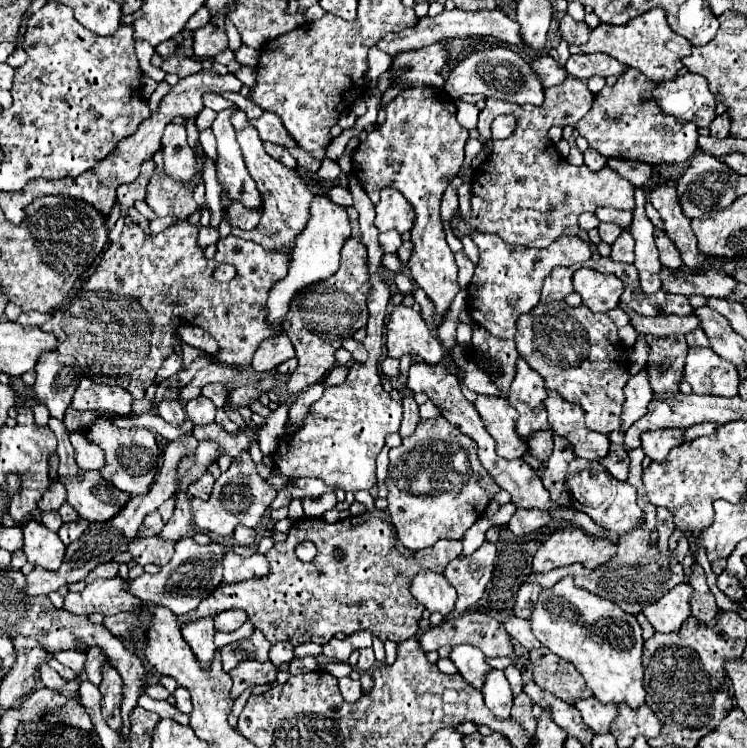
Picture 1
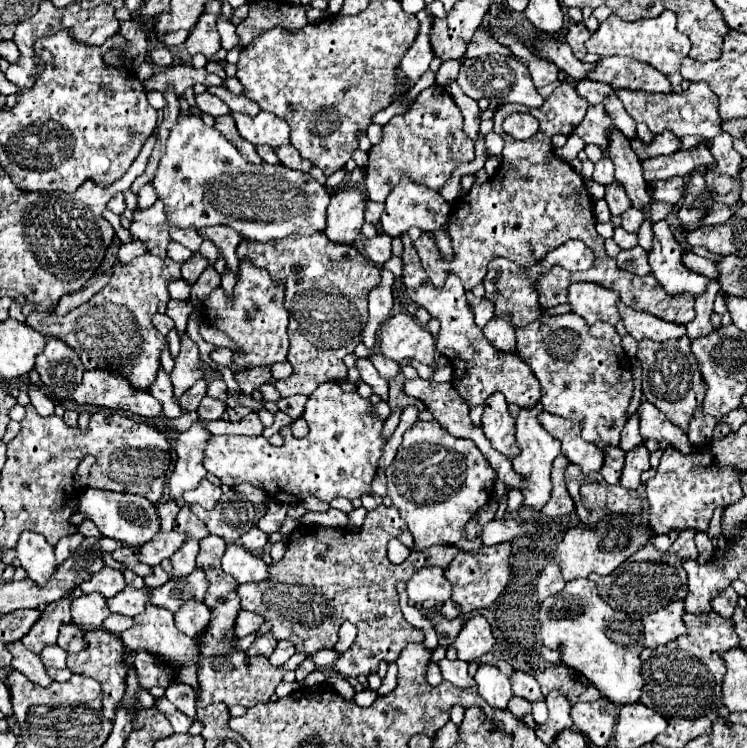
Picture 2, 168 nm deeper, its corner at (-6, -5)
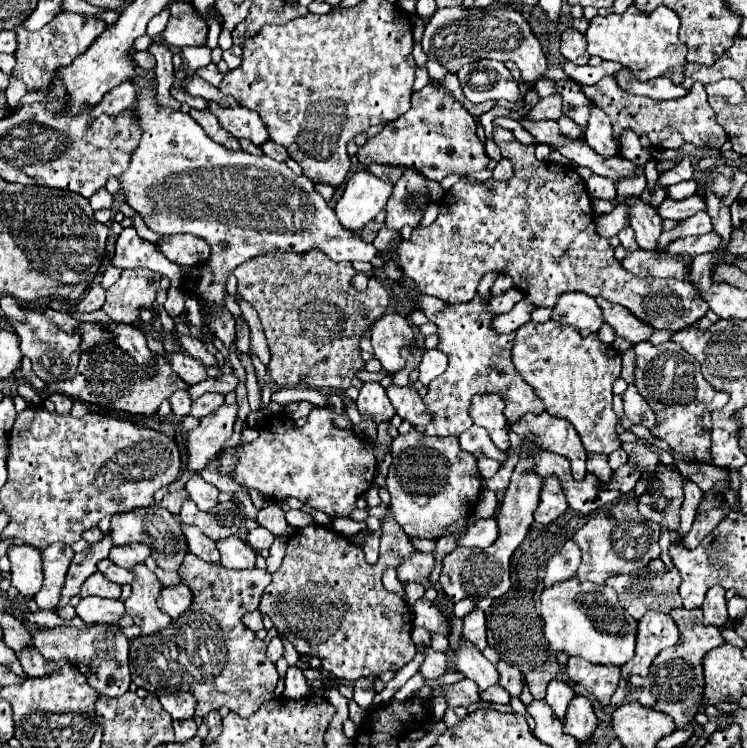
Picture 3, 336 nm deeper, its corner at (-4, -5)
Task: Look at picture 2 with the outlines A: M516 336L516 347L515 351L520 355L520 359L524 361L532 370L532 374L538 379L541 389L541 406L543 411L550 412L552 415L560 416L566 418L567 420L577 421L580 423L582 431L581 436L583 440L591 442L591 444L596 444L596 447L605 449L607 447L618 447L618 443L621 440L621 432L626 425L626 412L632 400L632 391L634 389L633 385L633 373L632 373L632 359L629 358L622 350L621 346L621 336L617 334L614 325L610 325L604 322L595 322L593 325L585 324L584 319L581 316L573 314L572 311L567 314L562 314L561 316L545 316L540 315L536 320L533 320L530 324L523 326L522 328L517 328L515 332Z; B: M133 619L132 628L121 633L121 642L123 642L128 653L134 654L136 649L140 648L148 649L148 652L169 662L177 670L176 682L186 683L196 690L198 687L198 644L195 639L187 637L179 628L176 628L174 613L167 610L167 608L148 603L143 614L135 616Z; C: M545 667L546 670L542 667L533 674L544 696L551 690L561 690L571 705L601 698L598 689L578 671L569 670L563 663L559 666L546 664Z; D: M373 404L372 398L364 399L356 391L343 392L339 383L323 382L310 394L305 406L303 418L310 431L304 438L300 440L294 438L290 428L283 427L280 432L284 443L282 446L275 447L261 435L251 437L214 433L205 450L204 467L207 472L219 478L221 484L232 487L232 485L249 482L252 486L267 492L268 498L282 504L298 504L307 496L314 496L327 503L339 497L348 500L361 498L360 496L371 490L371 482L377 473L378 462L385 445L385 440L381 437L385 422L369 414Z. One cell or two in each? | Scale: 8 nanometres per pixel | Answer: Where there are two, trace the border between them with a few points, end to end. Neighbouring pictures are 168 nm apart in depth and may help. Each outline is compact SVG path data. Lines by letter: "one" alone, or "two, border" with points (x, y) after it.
A: one
B: one
C: one
D: one

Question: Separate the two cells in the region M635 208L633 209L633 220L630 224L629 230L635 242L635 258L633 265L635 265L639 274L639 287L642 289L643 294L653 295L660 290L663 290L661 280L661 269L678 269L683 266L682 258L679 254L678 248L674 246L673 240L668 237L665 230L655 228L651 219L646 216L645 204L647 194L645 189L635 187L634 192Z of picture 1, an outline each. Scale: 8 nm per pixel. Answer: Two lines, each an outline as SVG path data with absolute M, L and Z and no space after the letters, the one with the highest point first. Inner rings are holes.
M635 187L635 208L633 209L633 220L629 230L635 242L635 265L639 274L639 287L643 294L653 295L663 290L661 280L661 269L663 267L656 248L654 231L655 225L646 216L645 204L647 194L645 189Z
M655 228L654 237L662 265L667 269L673 270L683 266L682 258L679 254L678 248L674 246L673 240L668 237L665 230Z

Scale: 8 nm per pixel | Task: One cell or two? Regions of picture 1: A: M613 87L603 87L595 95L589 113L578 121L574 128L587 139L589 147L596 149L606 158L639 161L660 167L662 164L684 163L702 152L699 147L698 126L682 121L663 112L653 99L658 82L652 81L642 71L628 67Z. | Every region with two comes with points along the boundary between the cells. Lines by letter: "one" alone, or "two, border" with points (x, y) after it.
A: one

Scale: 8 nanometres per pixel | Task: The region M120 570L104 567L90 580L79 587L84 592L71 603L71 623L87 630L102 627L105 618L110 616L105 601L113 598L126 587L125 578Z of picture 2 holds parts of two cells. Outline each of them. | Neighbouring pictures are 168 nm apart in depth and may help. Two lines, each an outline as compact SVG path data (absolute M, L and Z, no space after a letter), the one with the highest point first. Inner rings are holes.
M104 567L96 574L92 575L90 580L82 582L79 587L84 595L97 593L104 598L113 598L126 587L125 578L120 570Z
M92 593L74 598L71 603L71 623L87 630L102 627L105 618L110 616L102 595Z

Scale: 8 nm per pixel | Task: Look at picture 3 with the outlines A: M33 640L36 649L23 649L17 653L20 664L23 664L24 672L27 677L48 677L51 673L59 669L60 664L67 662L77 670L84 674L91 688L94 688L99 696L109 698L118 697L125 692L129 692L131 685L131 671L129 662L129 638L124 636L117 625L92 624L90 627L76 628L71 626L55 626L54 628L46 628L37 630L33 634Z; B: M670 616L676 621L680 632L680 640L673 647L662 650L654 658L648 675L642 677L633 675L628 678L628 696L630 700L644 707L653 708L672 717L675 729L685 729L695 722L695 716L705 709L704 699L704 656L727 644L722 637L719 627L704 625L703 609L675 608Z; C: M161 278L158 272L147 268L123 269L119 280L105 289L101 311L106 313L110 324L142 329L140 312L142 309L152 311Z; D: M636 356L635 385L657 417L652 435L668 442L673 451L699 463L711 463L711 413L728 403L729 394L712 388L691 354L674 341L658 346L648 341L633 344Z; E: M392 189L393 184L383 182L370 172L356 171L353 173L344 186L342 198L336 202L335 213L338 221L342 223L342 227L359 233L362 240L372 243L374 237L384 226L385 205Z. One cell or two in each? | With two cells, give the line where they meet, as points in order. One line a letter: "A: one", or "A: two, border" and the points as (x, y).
A: two, border (36, 648), (48, 661), (59, 664)
B: one
C: one
D: one
E: two, border (384, 209), (371, 219), (359, 232)

